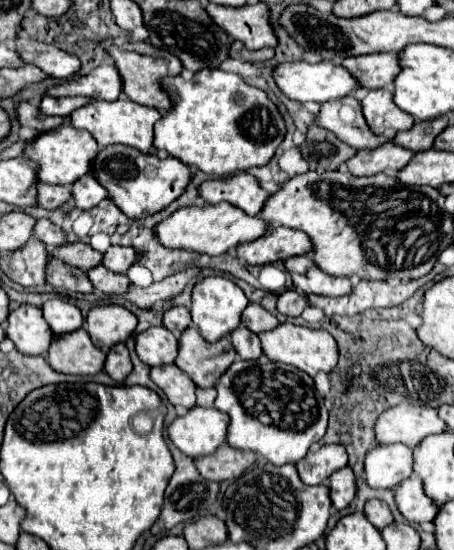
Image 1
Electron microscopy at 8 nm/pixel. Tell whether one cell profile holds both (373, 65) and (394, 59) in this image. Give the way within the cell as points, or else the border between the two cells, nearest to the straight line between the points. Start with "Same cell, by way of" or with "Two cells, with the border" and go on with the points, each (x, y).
Same cell, by way of (383, 62)

